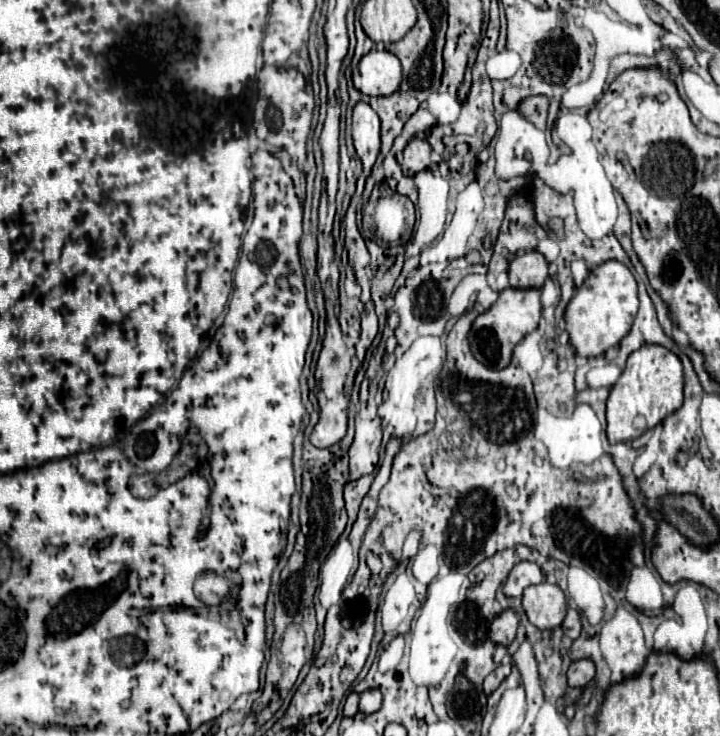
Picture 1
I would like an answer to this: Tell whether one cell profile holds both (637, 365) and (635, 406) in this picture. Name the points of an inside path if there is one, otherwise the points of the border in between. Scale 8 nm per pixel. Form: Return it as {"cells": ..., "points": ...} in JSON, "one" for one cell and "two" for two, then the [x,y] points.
{"cells":"one","points":[[632,382]]}

